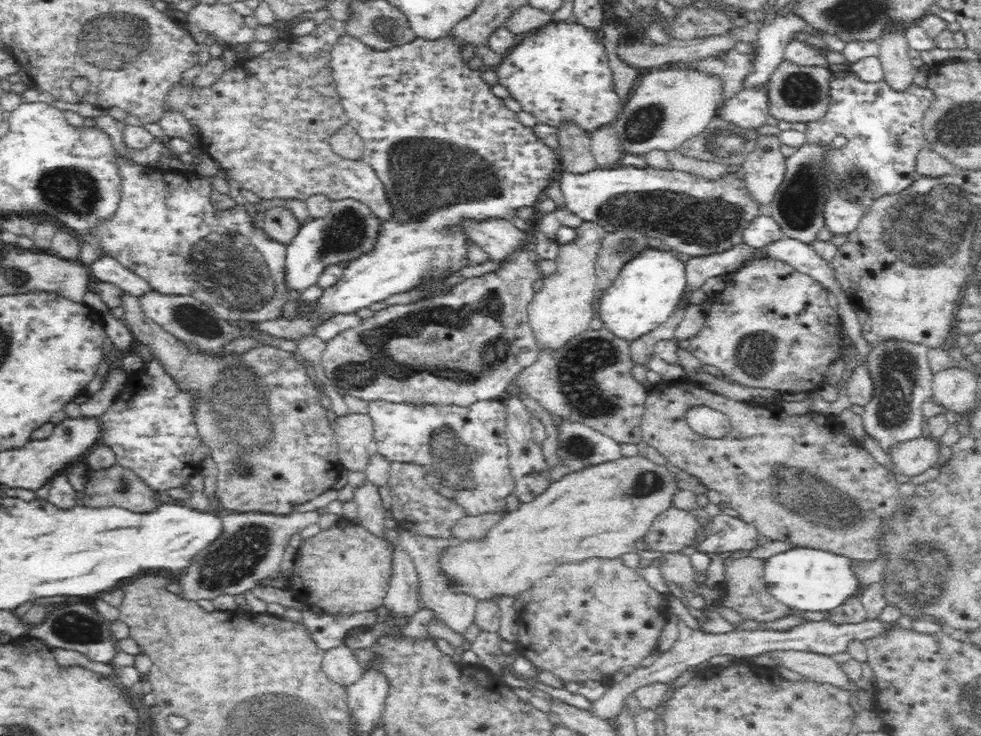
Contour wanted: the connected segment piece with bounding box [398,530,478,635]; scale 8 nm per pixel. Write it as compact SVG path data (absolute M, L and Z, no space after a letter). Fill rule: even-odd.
M400 530L398 542L401 543L403 551L412 557L416 570L418 571L421 581L420 608L434 613L434 618L440 620L448 630L452 630L452 632L456 632L456 634L466 634L468 628L472 626L475 620L478 600L464 595L454 595L454 593L448 589L448 581L444 579L444 575L437 570L437 556L439 552L444 547L450 545L453 540L423 535L414 536L414 534L410 534L410 531L406 532L406 536L404 536L404 532Z

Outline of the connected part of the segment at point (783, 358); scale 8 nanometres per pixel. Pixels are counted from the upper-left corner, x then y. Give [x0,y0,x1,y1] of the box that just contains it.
[687,258,843,397]

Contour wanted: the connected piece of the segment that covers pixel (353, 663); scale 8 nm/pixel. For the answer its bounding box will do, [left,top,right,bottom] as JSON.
[322,644,365,686]

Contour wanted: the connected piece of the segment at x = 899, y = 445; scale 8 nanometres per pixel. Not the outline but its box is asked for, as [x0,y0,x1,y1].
[887,436,939,476]

